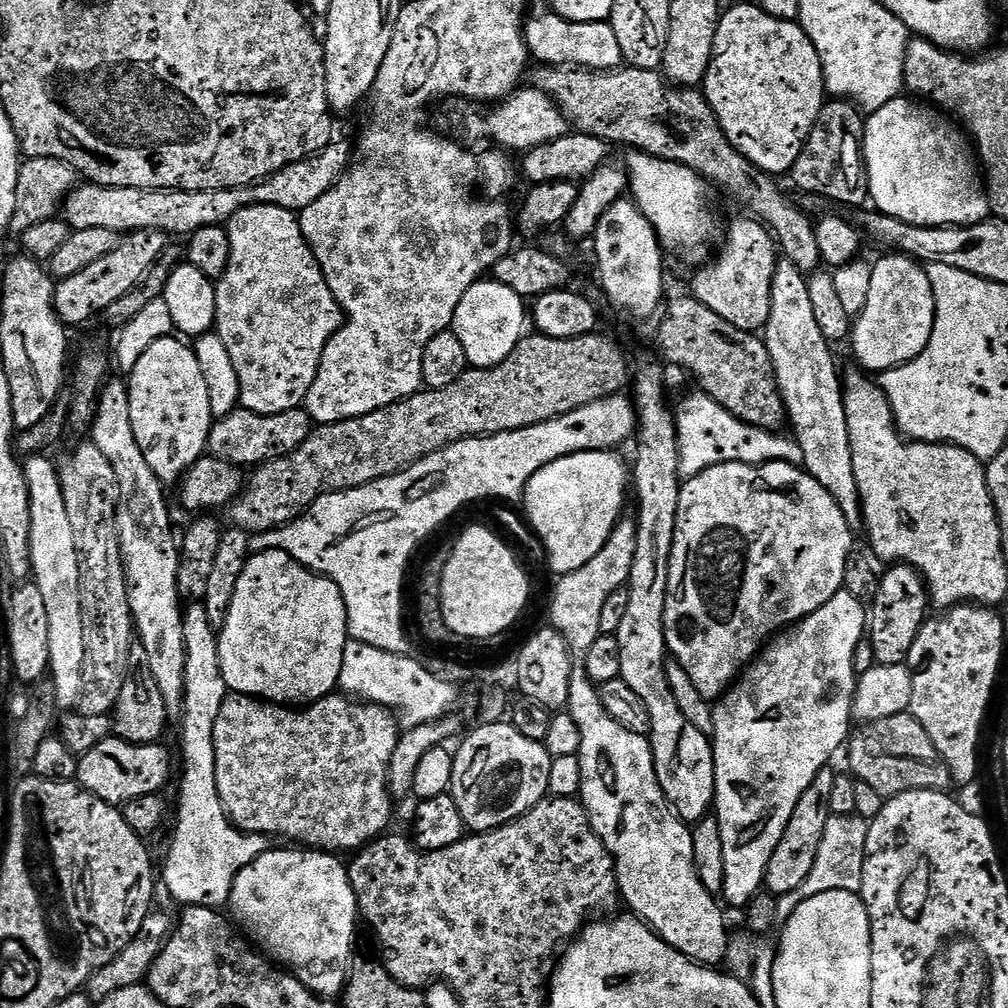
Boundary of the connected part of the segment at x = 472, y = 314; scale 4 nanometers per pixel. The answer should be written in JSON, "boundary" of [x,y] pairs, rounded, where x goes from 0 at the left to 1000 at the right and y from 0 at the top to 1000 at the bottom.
{"boundary":[[[481,276],[477,282],[466,283],[460,295],[451,299],[447,328],[451,329],[454,339],[458,341],[467,364],[489,365],[509,349],[522,329],[520,302],[521,295],[510,292],[506,284],[498,284],[487,276]]]}

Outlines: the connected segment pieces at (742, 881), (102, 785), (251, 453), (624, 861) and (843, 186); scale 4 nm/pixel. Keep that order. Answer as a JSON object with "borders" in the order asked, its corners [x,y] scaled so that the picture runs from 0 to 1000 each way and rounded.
{"borders":[[[[836,585],[831,589],[827,589],[827,593],[823,593],[823,597],[819,597],[819,601],[812,601],[812,605],[808,605],[808,609],[804,609],[799,615],[795,615],[793,619],[775,626],[773,630],[771,630],[769,634],[745,656],[744,662],[741,664],[741,667],[743,666],[742,671],[735,670],[733,674],[709,695],[706,703],[706,725],[704,727],[706,747],[708,748],[708,768],[710,769],[708,812],[714,817],[716,847],[720,851],[720,871],[718,872],[716,889],[717,892],[722,892],[730,901],[736,900],[737,897],[742,899],[747,896],[748,890],[755,884],[758,869],[762,865],[764,851],[768,847],[768,843],[772,843],[772,835],[776,835],[776,827],[781,823],[784,812],[788,808],[788,804],[792,800],[796,788],[800,788],[800,784],[804,779],[809,778],[810,771],[820,763],[817,761],[820,760],[821,753],[823,753],[832,742],[834,745],[834,743],[838,741],[839,735],[842,733],[843,721],[841,722],[841,717],[846,717],[847,714],[845,708],[845,691],[849,686],[849,677],[851,674],[849,662],[847,661],[847,653],[849,652],[851,641],[858,634],[861,613],[862,608],[859,606],[858,596],[852,595],[847,589],[843,589]]],[[[108,732],[97,736],[89,745],[78,751],[75,760],[74,777],[89,788],[101,792],[101,796],[122,800],[129,795],[160,785],[167,774],[167,765],[171,758],[167,755],[167,746],[158,742],[159,738],[131,738],[118,732]]],[[[301,404],[284,407],[280,411],[261,413],[255,409],[235,407],[226,413],[219,413],[213,418],[206,432],[205,447],[226,460],[257,462],[265,456],[275,456],[287,452],[309,431],[312,418]]],[[[578,662],[567,664],[562,704],[569,712],[575,729],[573,793],[579,799],[589,827],[593,827],[611,854],[611,874],[618,896],[624,897],[628,901],[624,902],[669,942],[692,956],[713,957],[713,952],[715,955],[721,949],[724,925],[718,922],[718,909],[710,898],[711,890],[702,885],[692,871],[687,821],[672,813],[659,791],[649,760],[646,733],[621,724],[621,720],[613,720],[613,716],[601,708],[601,700],[597,700],[595,695],[594,682],[588,679]]],[[[825,97],[818,102],[812,121],[798,142],[792,161],[788,161],[784,172],[784,178],[795,187],[795,191],[813,194],[817,200],[826,198],[829,202],[838,202],[841,206],[849,206],[848,208],[856,207],[862,201],[855,150],[857,121],[858,116],[844,99]]]]}

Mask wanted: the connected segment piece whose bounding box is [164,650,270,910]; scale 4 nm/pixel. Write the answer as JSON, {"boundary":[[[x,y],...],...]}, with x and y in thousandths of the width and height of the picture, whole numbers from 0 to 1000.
{"boundary":[[[213,646],[189,648],[185,665],[185,689],[181,703],[183,723],[179,726],[179,742],[183,745],[183,771],[179,774],[179,803],[175,806],[175,822],[171,825],[171,834],[167,837],[167,850],[163,853],[163,877],[167,885],[179,896],[179,899],[191,901],[221,902],[229,894],[230,880],[236,867],[248,855],[252,855],[262,845],[267,844],[268,833],[264,829],[252,829],[249,825],[240,825],[227,813],[214,783],[214,753],[210,725],[216,712],[216,704],[224,693],[222,674],[218,668],[218,654]]]}

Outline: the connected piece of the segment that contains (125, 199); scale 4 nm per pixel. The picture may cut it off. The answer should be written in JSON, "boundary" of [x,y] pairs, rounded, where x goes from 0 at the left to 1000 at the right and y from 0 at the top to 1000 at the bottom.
{"boundary":[[[330,141],[313,155],[292,161],[276,169],[257,183],[245,187],[224,188],[152,188],[149,187],[126,187],[125,185],[101,185],[90,181],[71,187],[62,198],[62,217],[71,230],[77,228],[109,228],[116,232],[132,230],[162,230],[172,235],[189,235],[201,226],[225,223],[238,206],[253,202],[267,202],[283,206],[295,212],[304,204],[315,200],[319,192],[326,190],[347,166],[347,147]]]}

